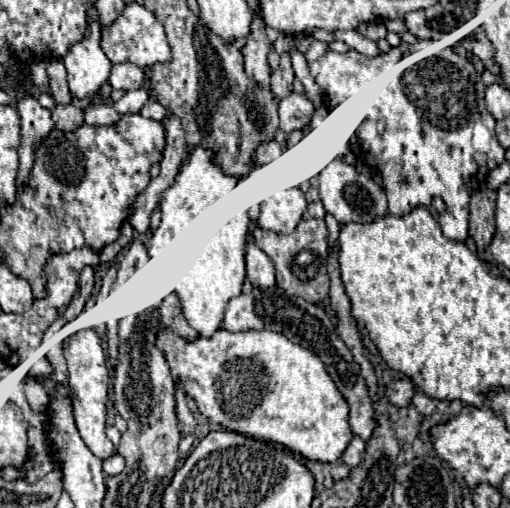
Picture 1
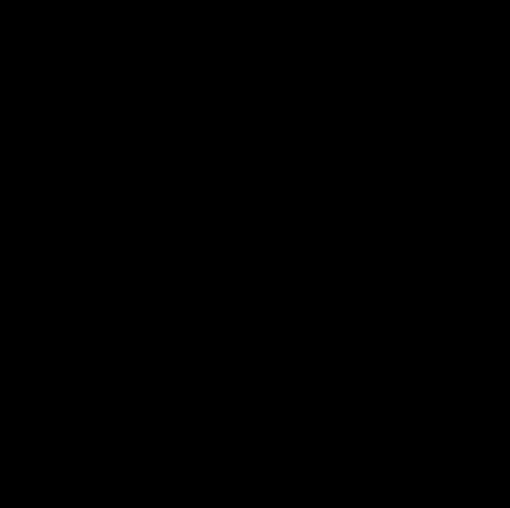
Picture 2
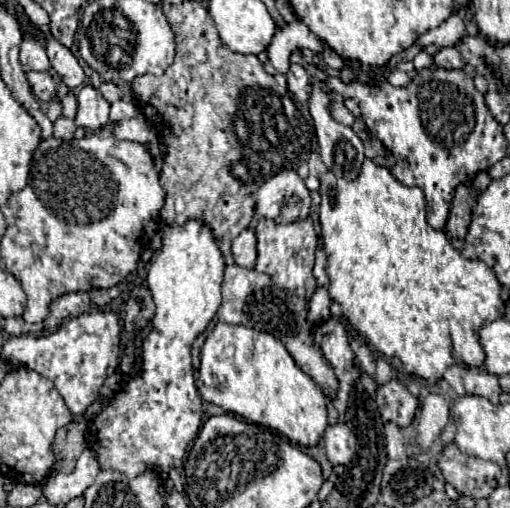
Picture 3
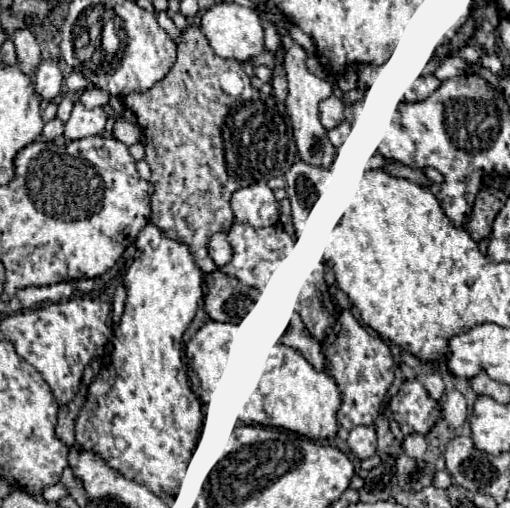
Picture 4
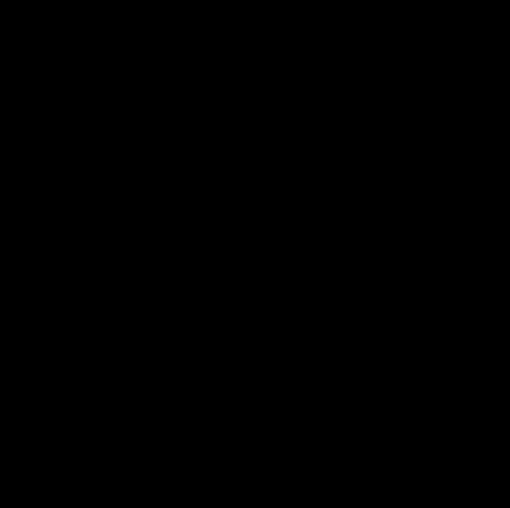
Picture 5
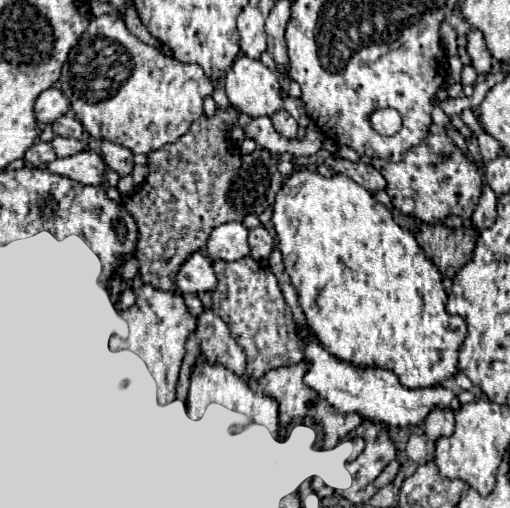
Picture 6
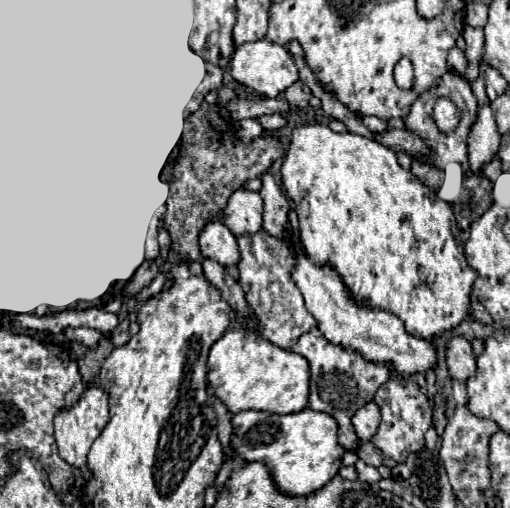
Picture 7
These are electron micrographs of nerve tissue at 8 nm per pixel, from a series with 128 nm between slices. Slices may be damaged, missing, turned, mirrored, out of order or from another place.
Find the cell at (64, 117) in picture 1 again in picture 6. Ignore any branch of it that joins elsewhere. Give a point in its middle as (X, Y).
(41, 155)

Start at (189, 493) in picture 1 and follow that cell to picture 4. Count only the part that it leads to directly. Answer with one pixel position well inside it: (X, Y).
(269, 482)

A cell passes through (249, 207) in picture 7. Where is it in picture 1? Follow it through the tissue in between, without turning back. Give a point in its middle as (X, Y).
(283, 208)

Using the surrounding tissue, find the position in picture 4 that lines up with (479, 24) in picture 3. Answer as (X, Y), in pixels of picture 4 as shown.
(497, 26)

